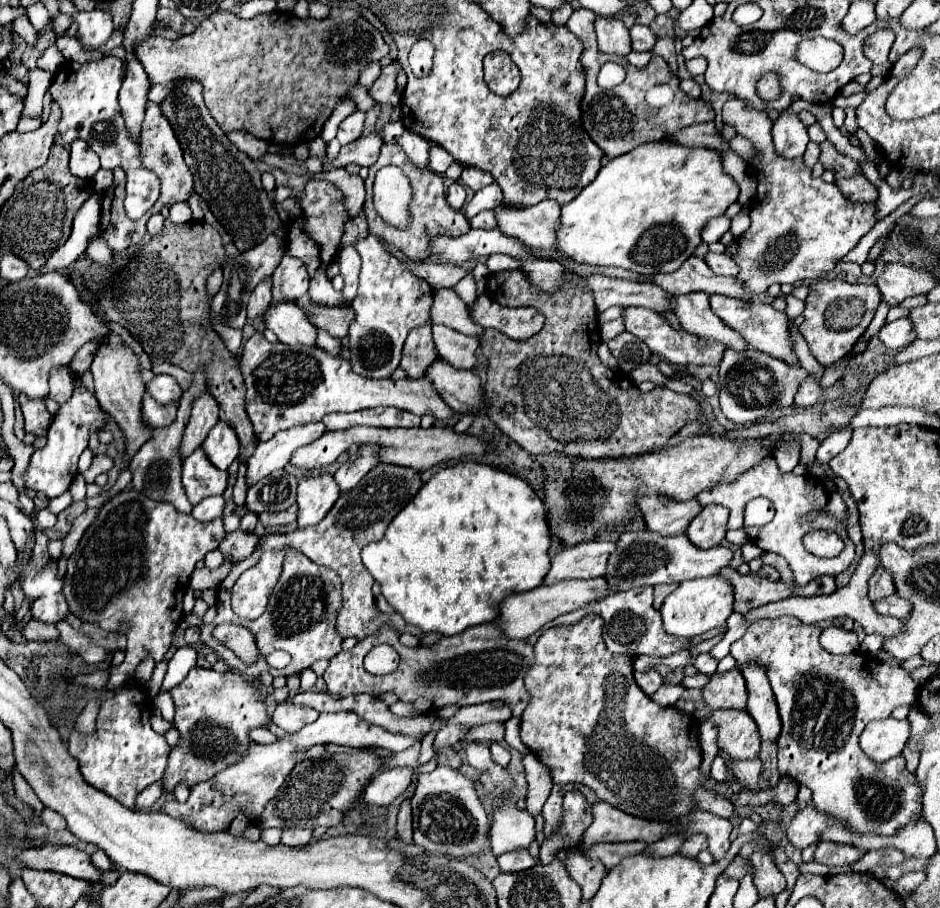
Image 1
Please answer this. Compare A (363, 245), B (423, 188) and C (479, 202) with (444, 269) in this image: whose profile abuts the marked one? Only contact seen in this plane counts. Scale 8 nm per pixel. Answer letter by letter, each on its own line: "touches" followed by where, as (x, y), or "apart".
A: touches (416, 276)
B: touches (418, 260)
C: apart

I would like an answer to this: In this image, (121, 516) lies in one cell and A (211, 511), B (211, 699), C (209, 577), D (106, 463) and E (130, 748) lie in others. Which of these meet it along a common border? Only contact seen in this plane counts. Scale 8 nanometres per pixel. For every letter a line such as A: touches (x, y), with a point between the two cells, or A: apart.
A: touches (203, 521)
B: apart
C: touches (189, 578)
D: apart
E: touches (123, 683)

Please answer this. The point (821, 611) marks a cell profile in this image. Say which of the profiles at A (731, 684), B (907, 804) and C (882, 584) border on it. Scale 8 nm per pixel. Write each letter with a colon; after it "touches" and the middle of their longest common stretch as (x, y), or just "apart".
A: apart
B: touches (785, 615)
C: touches (867, 585)

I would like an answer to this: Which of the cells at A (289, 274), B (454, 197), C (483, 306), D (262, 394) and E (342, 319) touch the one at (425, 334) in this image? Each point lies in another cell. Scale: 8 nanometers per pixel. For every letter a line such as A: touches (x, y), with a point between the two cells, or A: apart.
A: apart
B: apart
C: apart
D: touches (414, 378)
E: apart

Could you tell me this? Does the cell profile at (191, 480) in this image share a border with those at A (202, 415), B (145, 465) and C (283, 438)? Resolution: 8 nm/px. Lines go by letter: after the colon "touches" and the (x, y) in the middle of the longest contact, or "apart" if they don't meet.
A: touches (192, 451)
B: touches (182, 484)
C: apart

